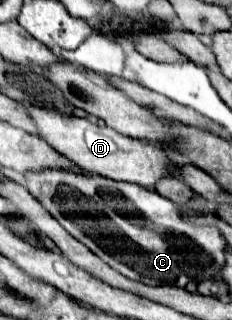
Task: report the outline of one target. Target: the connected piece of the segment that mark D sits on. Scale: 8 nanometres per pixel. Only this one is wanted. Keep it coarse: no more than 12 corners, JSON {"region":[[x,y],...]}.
{"region":[[24,108],[38,136],[88,174],[144,188],[160,146],[56,108]]}

